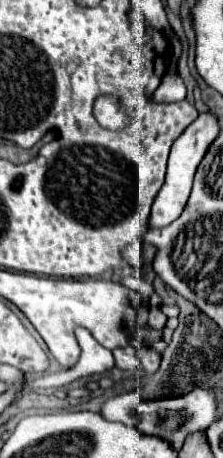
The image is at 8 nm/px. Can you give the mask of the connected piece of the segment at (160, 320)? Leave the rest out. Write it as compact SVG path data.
M151 308L151 312L149 312L149 324L151 324L153 328L163 330L165 324L167 324L167 316L165 316L159 308Z

